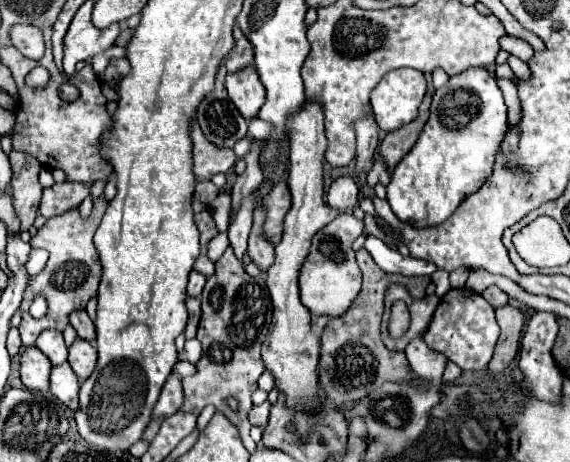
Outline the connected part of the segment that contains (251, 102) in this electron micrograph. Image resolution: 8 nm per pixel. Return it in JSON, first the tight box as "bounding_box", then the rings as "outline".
{"bounding_box":[225,66,265,120],"outline":[[[253,66],[227,74],[225,88],[237,110],[247,120],[253,118],[253,114],[257,114],[265,102],[265,88],[261,86],[261,80],[257,78],[257,70],[253,70]]]}

